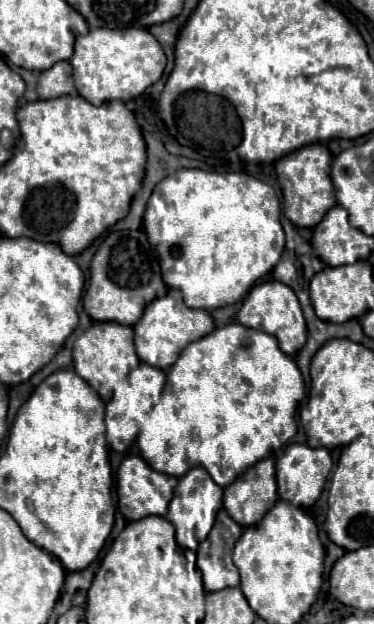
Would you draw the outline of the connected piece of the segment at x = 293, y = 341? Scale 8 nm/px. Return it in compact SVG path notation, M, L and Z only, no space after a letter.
M265 281L255 285L243 299L243 305L237 313L237 323L241 323L243 327L251 327L275 335L281 351L287 355L295 355L305 345L307 331L305 331L305 319L299 307L299 299L293 293L293 289L281 281Z

